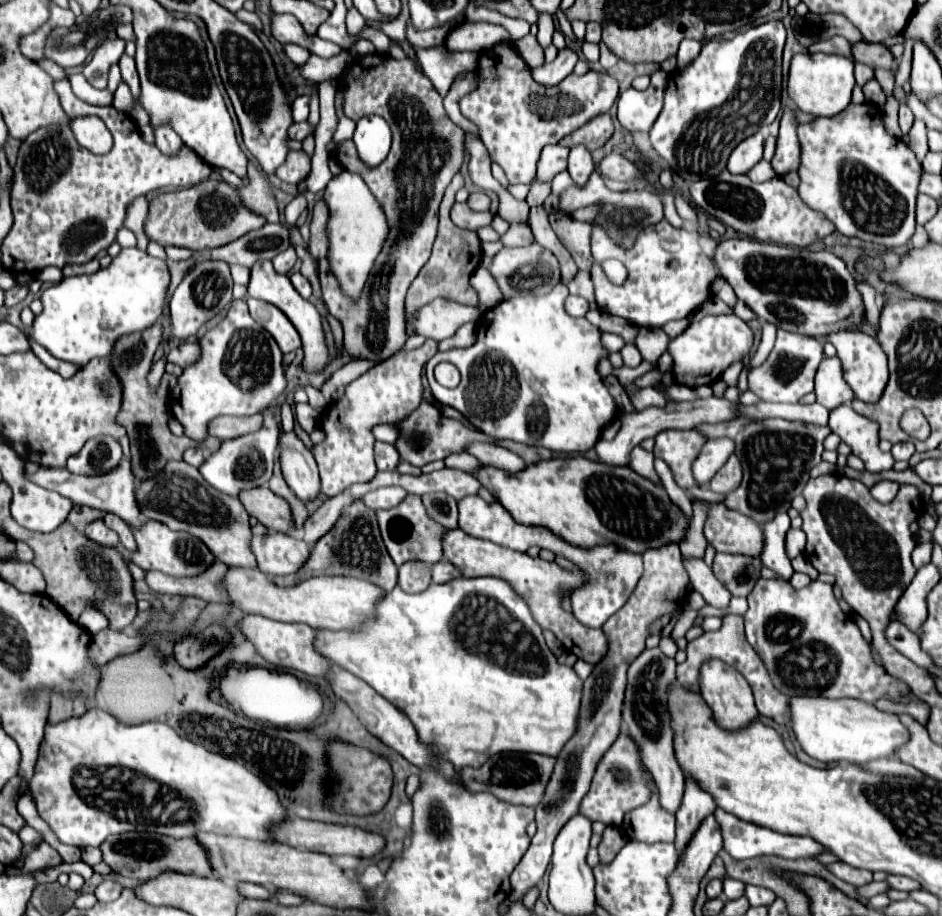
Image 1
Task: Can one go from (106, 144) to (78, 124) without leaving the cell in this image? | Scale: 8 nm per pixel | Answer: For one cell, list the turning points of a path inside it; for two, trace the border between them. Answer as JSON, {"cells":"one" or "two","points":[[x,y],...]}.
{"cells":"one","points":[[94,131]]}

